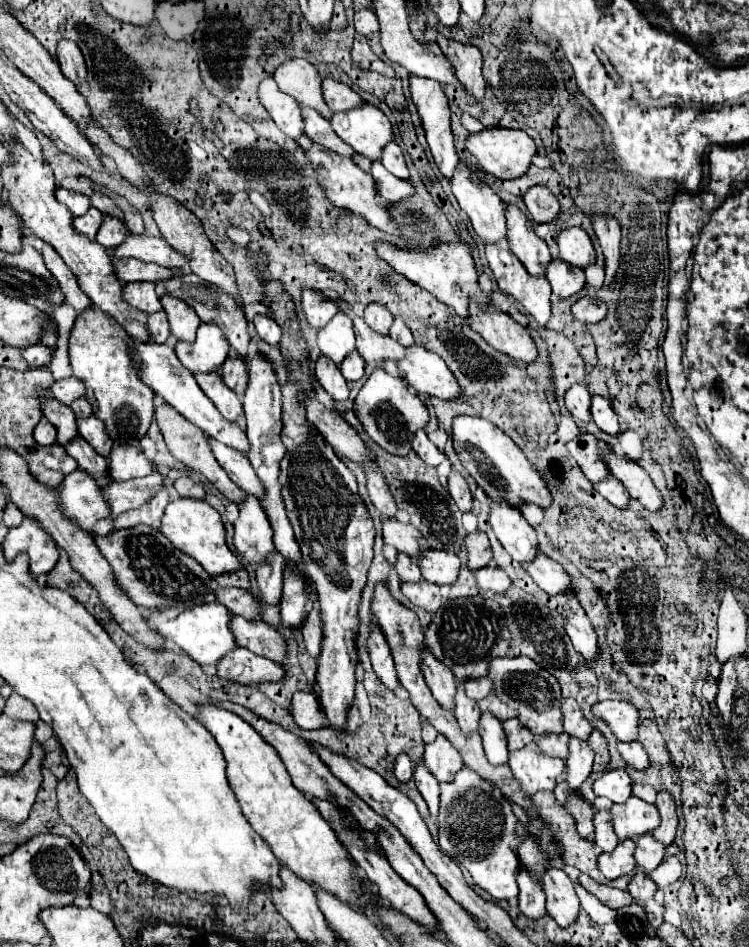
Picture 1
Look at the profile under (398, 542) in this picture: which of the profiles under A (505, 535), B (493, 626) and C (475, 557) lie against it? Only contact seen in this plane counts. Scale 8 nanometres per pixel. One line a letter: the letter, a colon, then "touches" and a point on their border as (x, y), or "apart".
A: apart
B: apart
C: apart

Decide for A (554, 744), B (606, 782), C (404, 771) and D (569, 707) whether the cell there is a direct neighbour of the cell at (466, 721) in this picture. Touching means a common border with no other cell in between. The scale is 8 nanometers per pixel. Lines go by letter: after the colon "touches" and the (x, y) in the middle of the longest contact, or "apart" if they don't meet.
A: apart
B: apart
C: apart
D: apart

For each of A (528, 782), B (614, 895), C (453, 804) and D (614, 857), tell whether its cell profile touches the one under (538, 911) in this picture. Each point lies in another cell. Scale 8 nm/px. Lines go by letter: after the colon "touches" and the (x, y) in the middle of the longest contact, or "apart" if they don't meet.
A: apart
B: apart
C: touches (516, 882)
D: apart

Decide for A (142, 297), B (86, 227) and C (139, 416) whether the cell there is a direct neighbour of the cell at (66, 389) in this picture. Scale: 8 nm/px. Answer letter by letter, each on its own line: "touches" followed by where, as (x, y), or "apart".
A: apart
B: apart
C: touches (81, 383)

